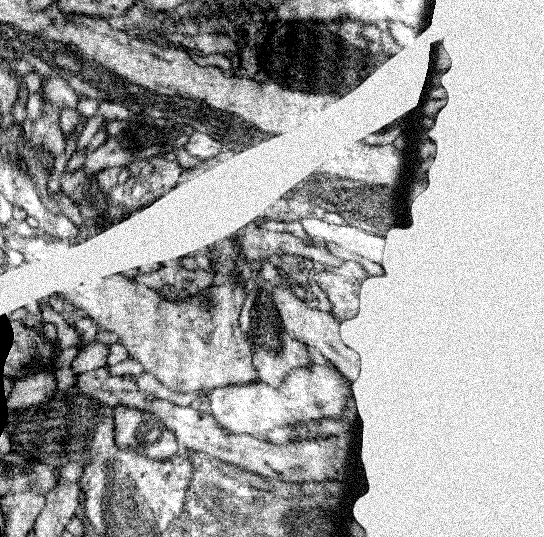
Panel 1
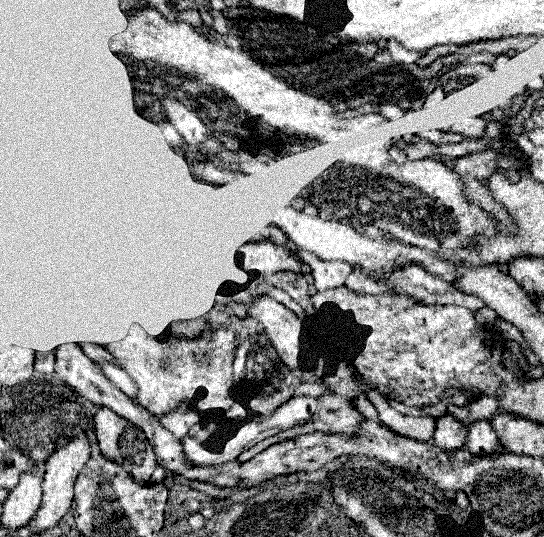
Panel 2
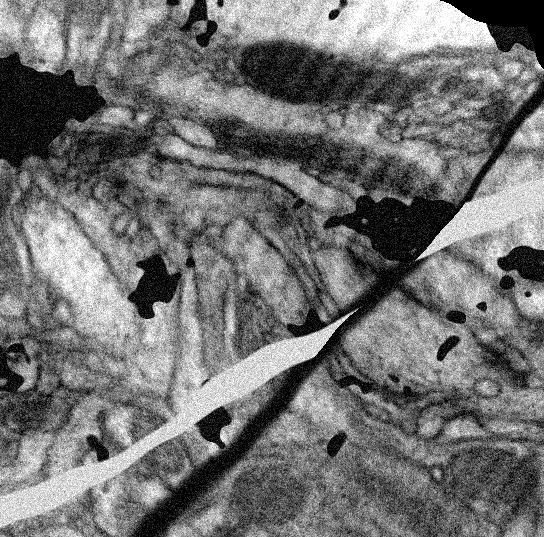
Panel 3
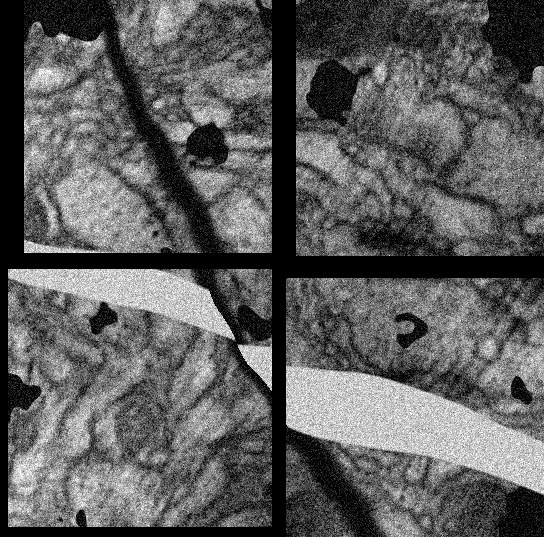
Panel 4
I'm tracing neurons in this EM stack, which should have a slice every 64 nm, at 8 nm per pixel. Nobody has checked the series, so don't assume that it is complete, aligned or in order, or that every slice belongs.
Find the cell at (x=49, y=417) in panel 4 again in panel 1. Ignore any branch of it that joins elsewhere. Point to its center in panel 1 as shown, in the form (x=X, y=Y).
(x=20, y=510)

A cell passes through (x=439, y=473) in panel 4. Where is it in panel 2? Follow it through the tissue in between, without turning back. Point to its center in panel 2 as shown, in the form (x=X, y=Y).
(x=482, y=440)

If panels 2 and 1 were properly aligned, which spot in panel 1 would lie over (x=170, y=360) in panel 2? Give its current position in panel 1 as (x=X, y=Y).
(x=179, y=338)

